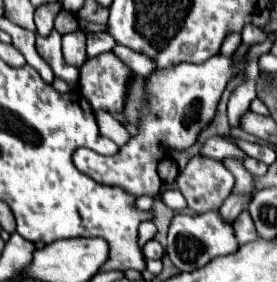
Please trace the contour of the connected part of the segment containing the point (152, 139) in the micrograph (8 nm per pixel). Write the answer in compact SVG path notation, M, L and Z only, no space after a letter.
M217 54L201 64L177 64L167 70L155 70L147 82L147 102L141 110L139 134L133 136L113 156L101 156L93 150L79 148L73 154L75 166L87 176L95 178L97 182L109 186L121 186L133 196L159 194L161 180L157 174L157 164L159 160L165 158L165 148L183 150L195 144L199 132L213 120L219 96L223 94L229 80L245 72L247 56L241 54L237 64L235 58L237 54L231 56Z

